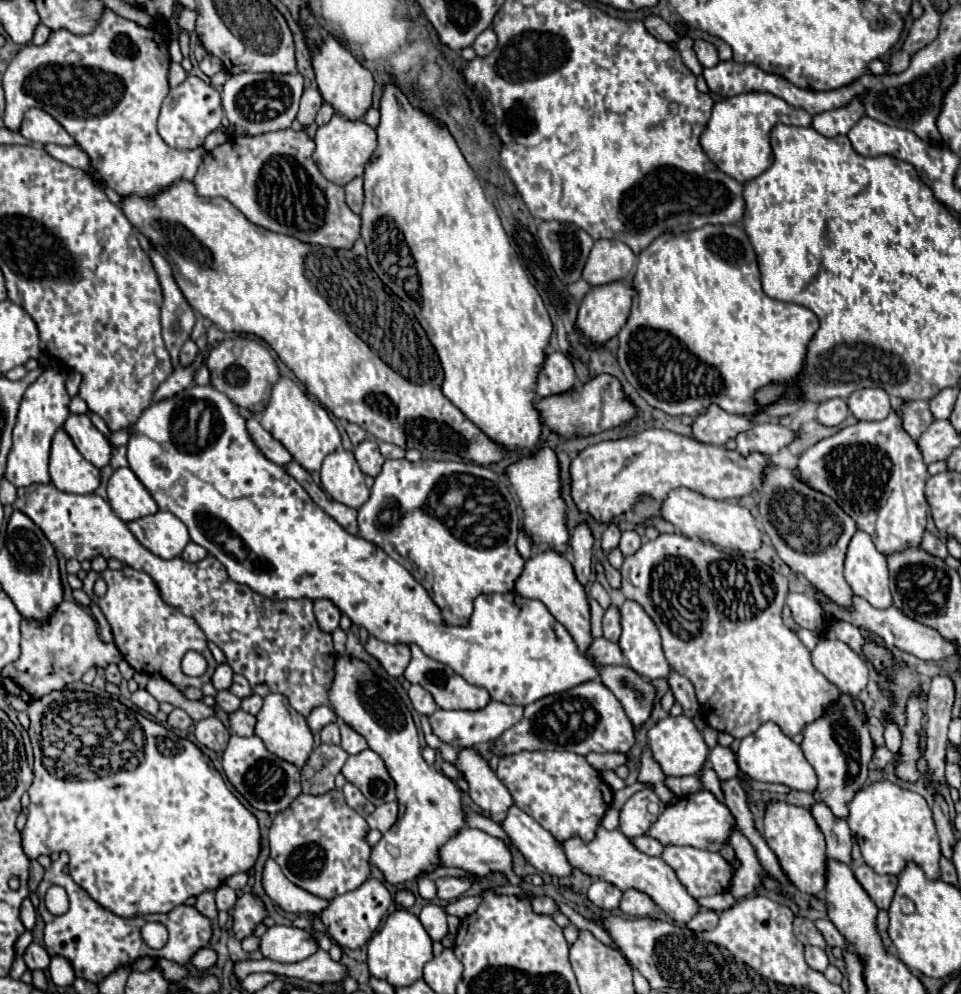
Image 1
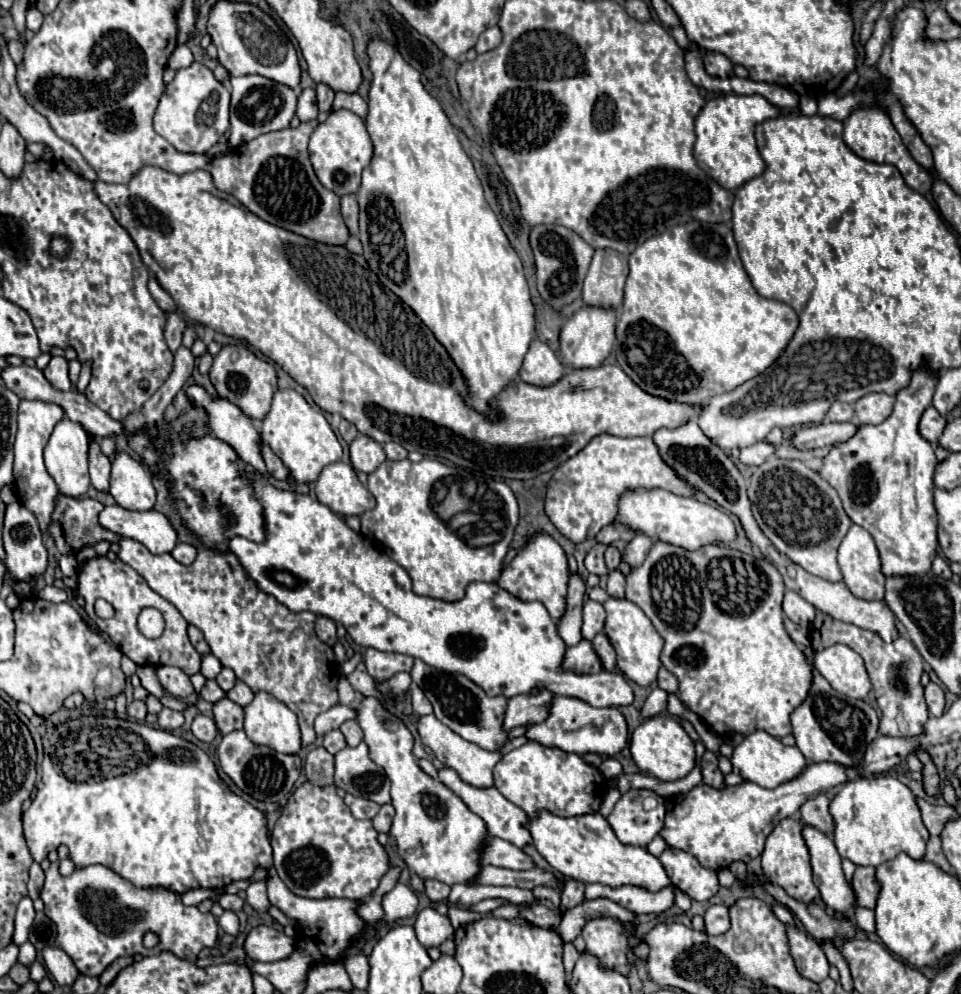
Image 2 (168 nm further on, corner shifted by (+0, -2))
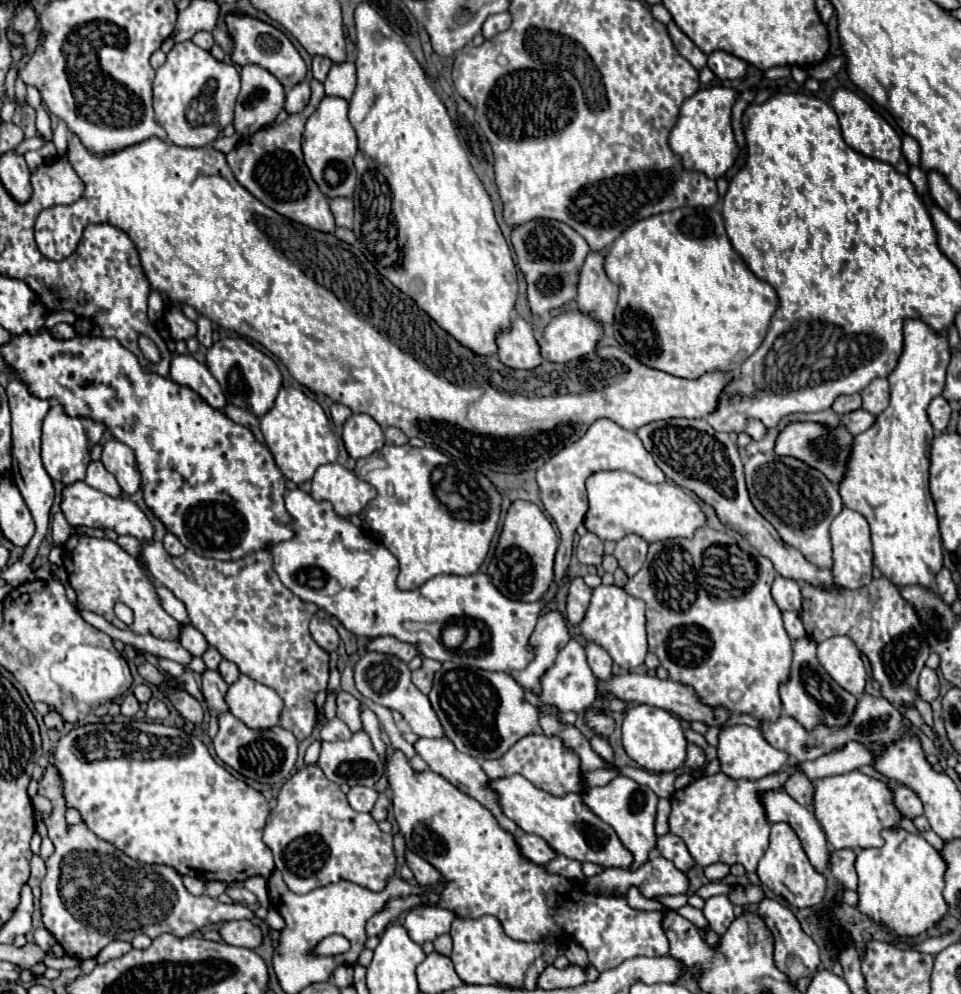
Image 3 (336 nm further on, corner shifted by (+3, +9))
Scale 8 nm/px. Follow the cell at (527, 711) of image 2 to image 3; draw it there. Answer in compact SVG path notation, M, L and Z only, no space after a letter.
M569 641L557 655L557 663L555 667L551 667L543 679L541 679L541 685L543 685L543 691L541 695L537 697L535 693L531 691L525 691L525 697L531 705L557 705L561 711L583 711L587 707L591 707L591 703L597 699L597 679L593 675L593 671L589 669L587 665L587 659L585 659L585 649L581 643L577 641Z

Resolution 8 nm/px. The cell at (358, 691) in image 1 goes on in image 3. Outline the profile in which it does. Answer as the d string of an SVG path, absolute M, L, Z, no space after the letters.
M389 749L387 761L387 777L389 789L393 793L393 813L399 823L401 833L405 835L407 849L429 861L445 879L447 895L437 901L437 907L449 909L455 917L461 919L477 919L483 915L493 915L501 921L507 937L515 941L543 941L545 937L563 939L569 937L579 943L587 955L589 963L597 971L607 971L621 965L631 957L663 957L669 955L669 941L661 927L663 911L639 911L627 905L627 897L613 895L593 895L587 893L575 881L569 881L561 875L547 873L543 865L531 863L521 855L521 849L515 841L515 835L505 831L493 813L481 805L477 799L459 791L447 779L433 771L415 773L401 751Z

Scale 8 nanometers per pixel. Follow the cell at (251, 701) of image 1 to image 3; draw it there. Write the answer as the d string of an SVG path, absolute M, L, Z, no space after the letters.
M221 659L217 671L221 673L221 677L223 677L227 683L233 683L233 681L239 677L239 669L237 669L237 665L235 665L233 661L227 661L227 659Z

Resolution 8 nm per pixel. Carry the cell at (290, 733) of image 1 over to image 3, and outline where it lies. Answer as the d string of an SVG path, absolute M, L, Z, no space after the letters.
M239 675L239 679L229 685L225 703L229 711L251 729L279 725L279 713L283 707L279 695L247 675Z

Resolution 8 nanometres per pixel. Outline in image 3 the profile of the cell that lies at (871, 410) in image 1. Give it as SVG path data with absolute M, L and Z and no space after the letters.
M887 379L871 381L869 387L865 387L861 391L861 395L863 395L863 409L873 413L873 415L879 415L889 405L889 383L887 383Z

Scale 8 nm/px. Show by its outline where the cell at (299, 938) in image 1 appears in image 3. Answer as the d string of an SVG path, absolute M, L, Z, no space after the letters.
M245 919L223 923L219 929L219 935L227 945L235 945L235 947L255 949L261 943L261 929L255 923Z

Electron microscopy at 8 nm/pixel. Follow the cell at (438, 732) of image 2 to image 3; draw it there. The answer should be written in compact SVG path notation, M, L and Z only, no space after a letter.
M367 651L357 663L355 663L355 685L359 693L367 699L371 699L377 705L383 705L387 709L395 709L403 715L403 719L409 723L411 731L419 737L441 737L443 727L433 713L433 707L413 683L411 683L411 671L407 663L403 663L399 657L377 653L377 651Z

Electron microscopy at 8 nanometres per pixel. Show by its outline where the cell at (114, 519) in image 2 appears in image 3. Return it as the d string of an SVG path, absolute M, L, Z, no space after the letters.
M75 481L61 491L61 511L69 525L85 525L85 527L99 527L99 529L113 529L117 535L131 535L137 539L151 539L153 537L153 525L145 517L145 513L127 499L113 499L93 487L89 487L85 481Z

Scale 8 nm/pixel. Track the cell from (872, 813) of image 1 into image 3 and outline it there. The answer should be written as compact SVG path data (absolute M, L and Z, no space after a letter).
M859 771L823 777L821 781L813 781L813 787L813 815L833 849L881 847L881 829L895 827L897 819L901 817L899 809L893 805L893 793L885 781L871 779Z

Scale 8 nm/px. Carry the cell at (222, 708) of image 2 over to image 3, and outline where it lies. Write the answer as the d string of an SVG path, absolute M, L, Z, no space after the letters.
M213 669L203 671L201 691L205 695L205 701L207 701L207 707L209 707L209 713L211 713L211 723L209 723L209 731L207 731L207 735L211 739L217 735L217 715L227 711L227 705L225 705L227 689L229 689L229 685L223 681L219 671L213 671Z

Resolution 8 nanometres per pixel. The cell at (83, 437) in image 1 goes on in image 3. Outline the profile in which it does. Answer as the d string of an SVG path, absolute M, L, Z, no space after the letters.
M101 461L89 463L85 483L99 489L99 491L103 491L109 497L121 497L121 487L117 485L117 479L103 467Z

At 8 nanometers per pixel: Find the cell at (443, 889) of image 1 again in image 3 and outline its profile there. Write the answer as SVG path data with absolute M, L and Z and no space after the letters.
M405 851L405 863L413 871L419 885L433 885L441 879L441 873L435 867L431 867L425 859L421 859L419 855L415 855L411 851Z

